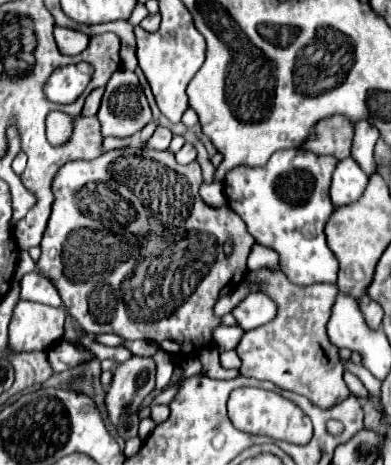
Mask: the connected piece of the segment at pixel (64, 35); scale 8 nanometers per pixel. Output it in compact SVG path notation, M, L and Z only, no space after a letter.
M55 26L53 36L55 36L57 48L61 50L61 54L67 54L67 56L81 54L89 44L89 36L87 34L79 32L79 30L71 30L71 28Z

